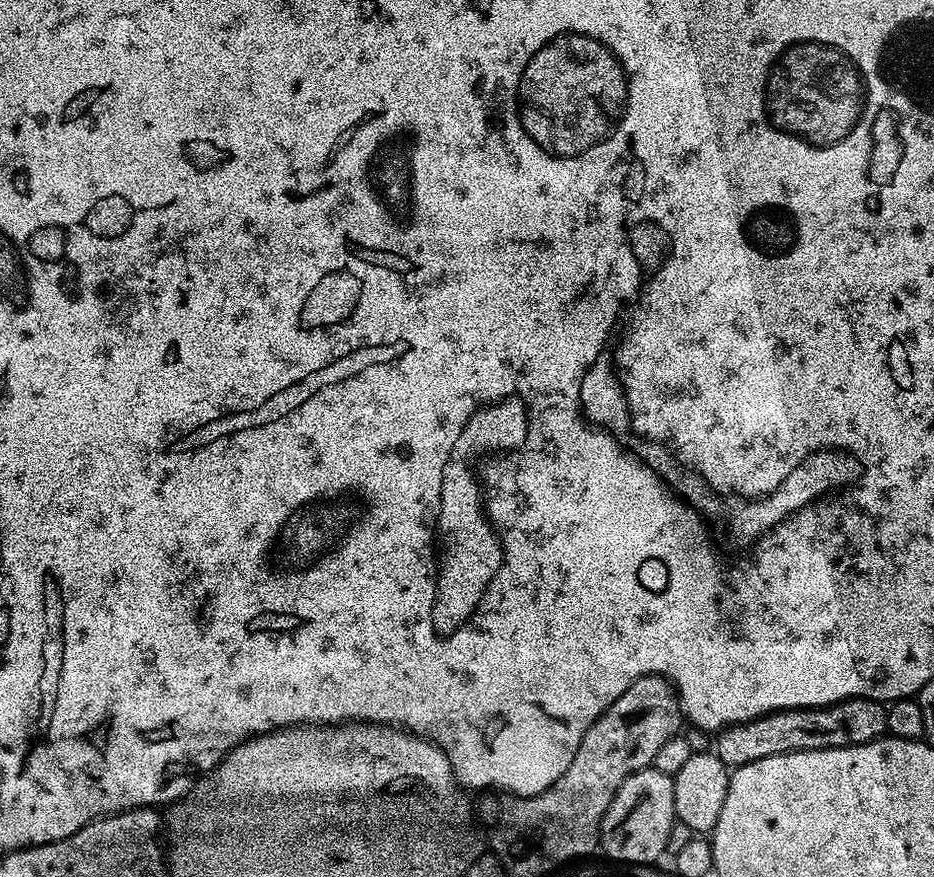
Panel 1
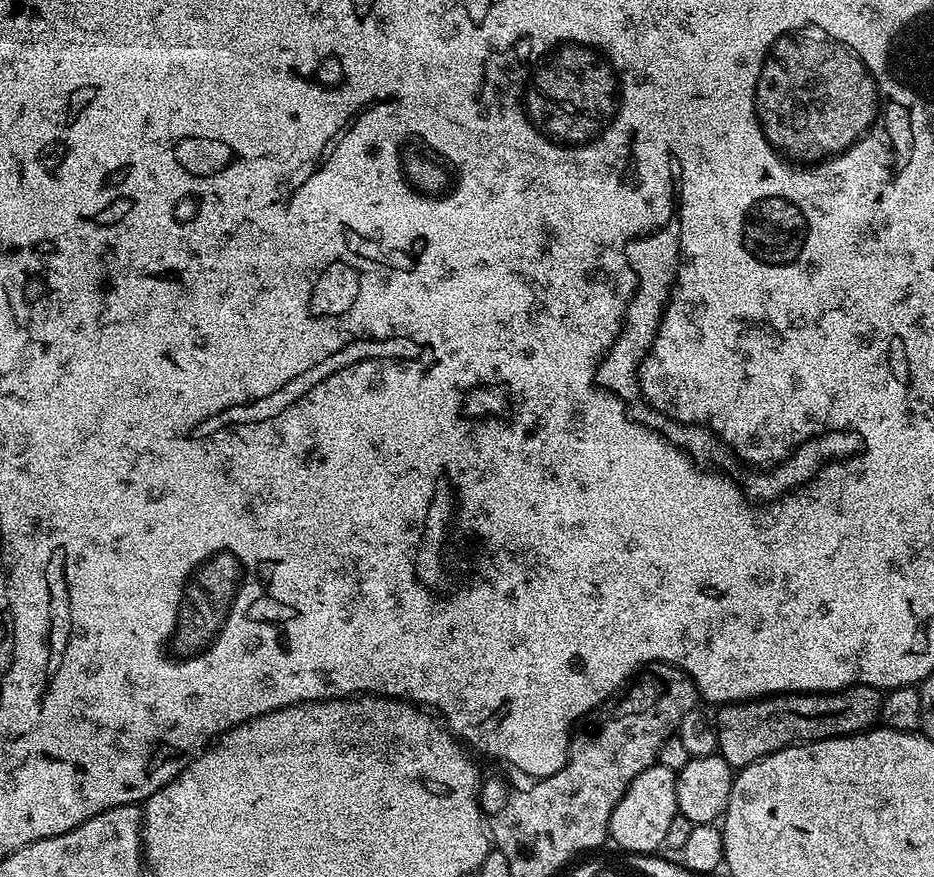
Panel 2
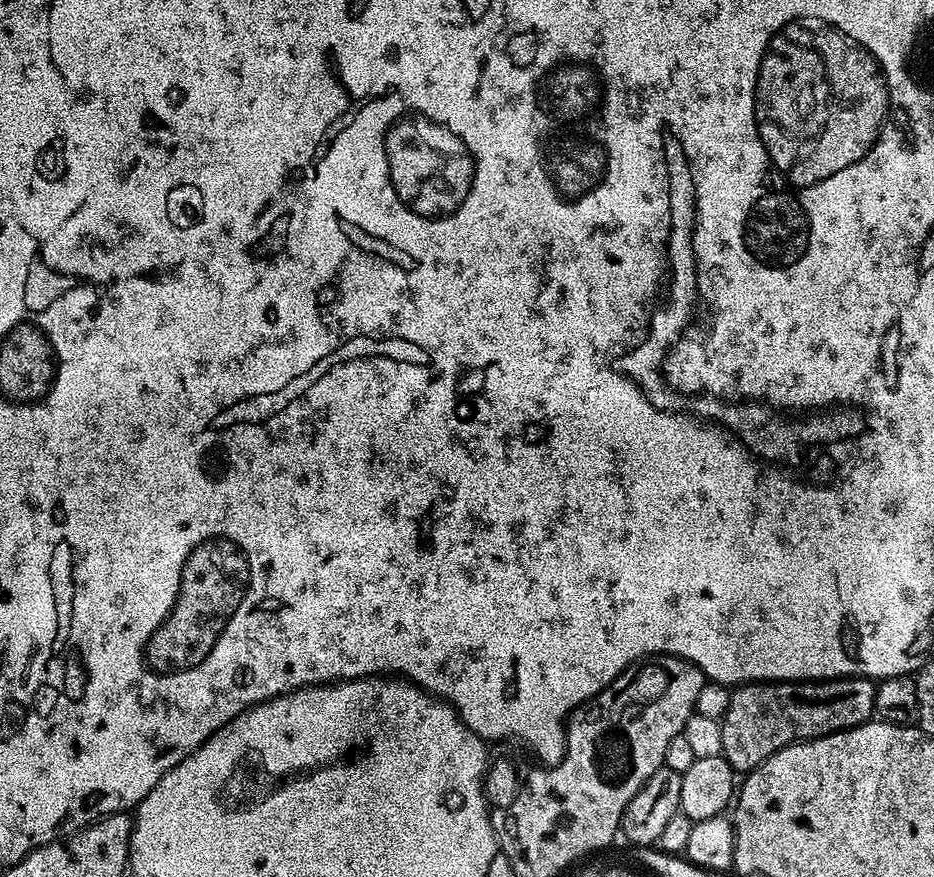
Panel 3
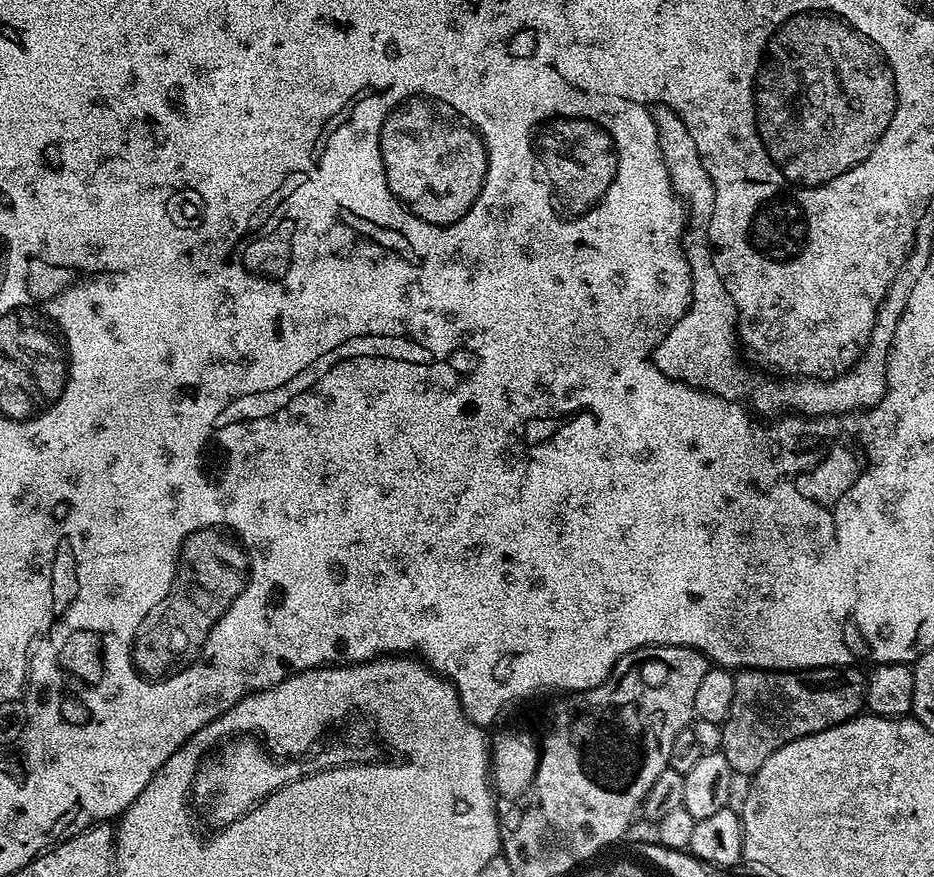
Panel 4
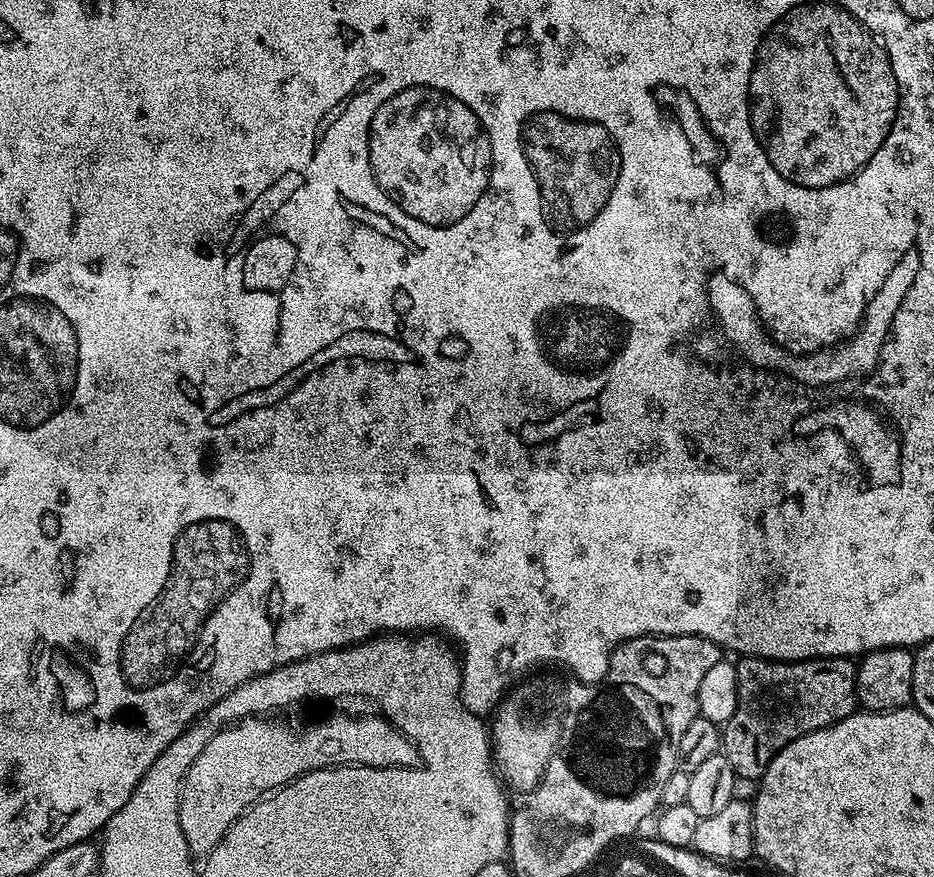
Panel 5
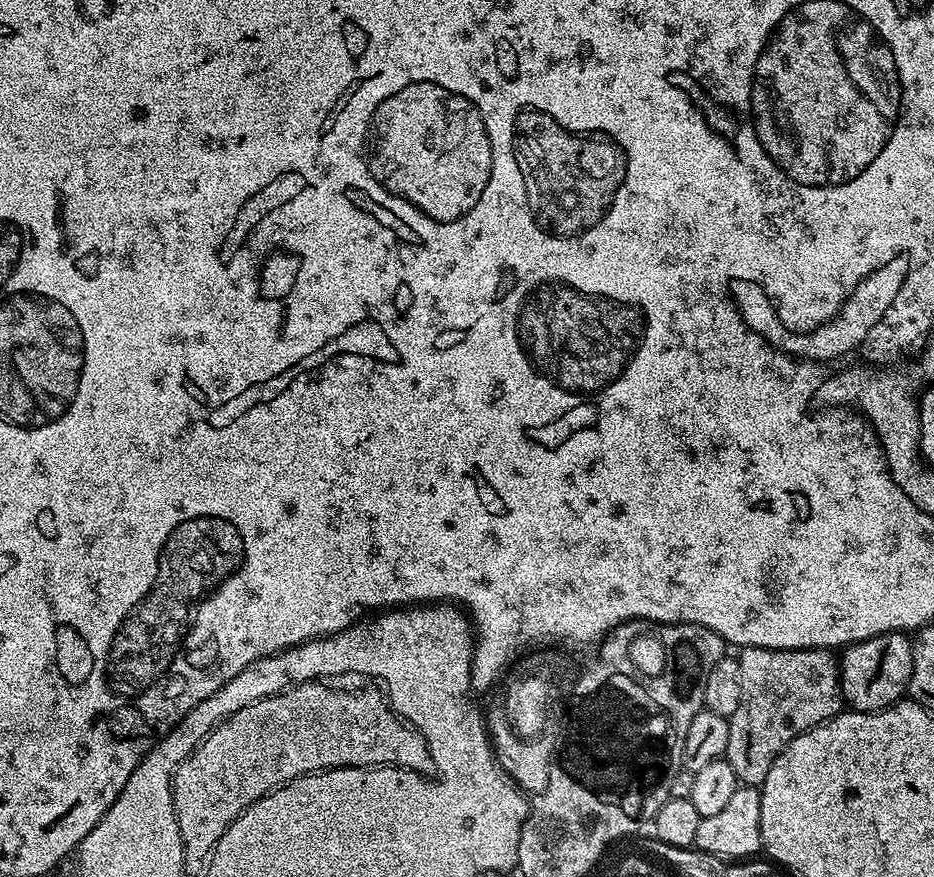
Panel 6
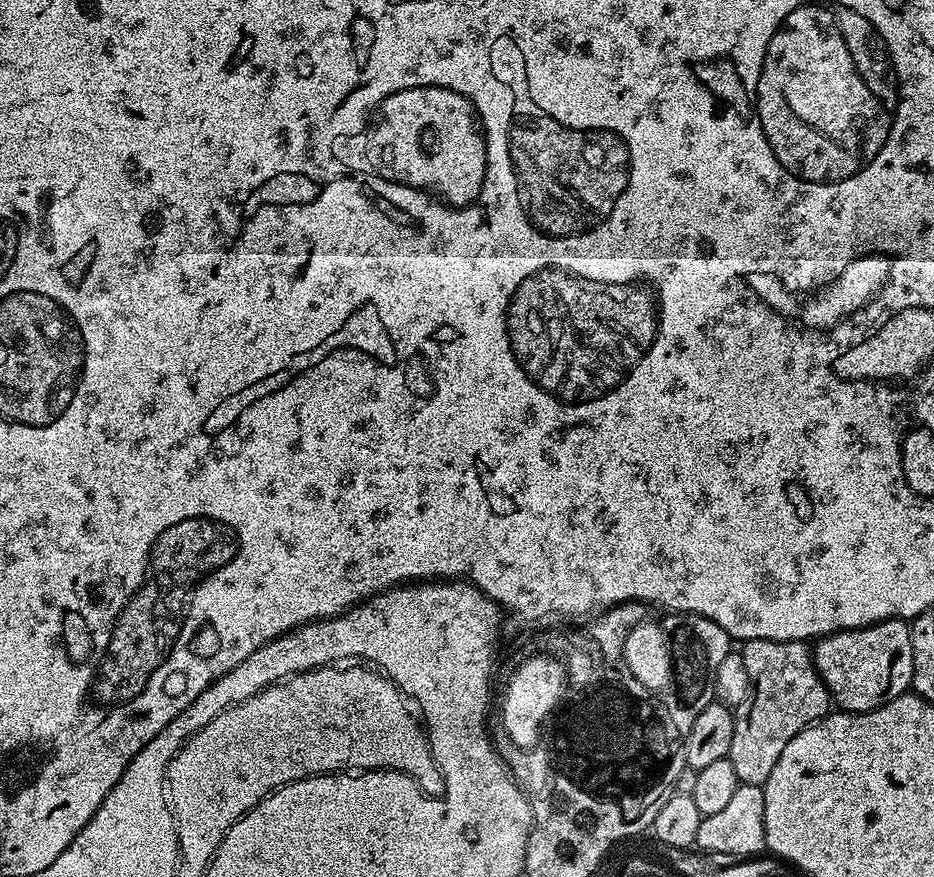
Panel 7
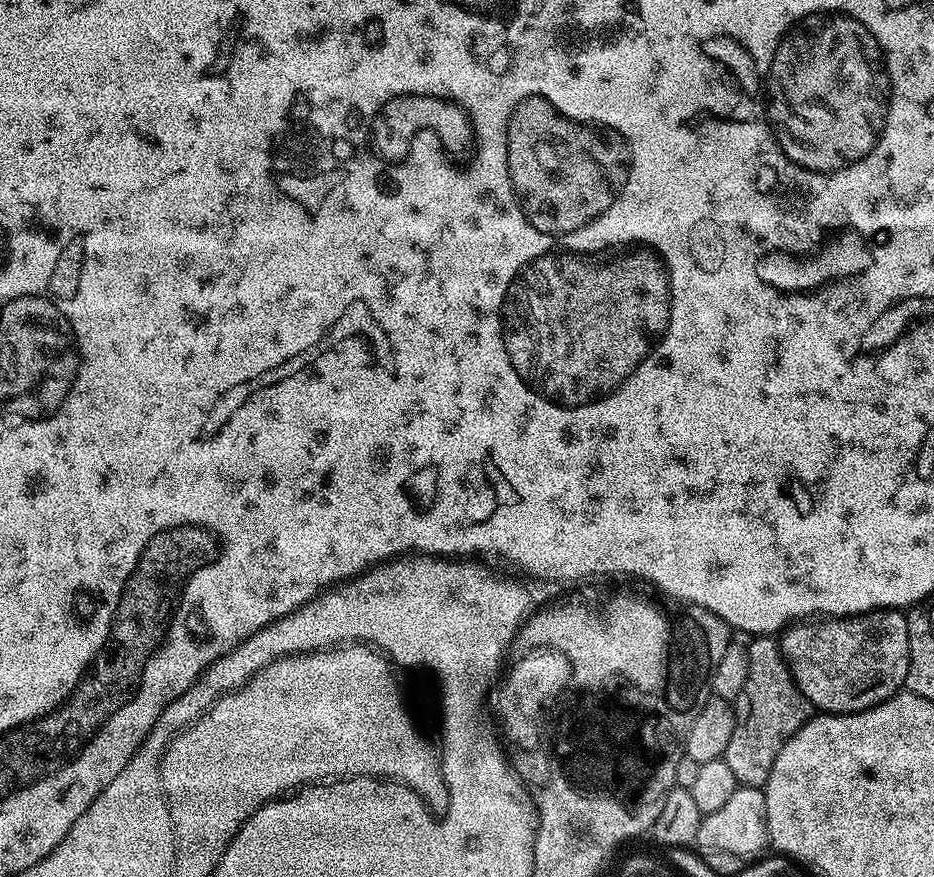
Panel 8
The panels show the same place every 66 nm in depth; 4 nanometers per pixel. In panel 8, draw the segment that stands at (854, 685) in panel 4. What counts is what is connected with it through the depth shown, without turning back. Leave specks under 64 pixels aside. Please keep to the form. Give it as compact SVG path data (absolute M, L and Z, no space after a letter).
M771 635L757 636L749 641L746 644L749 674L740 696L734 701L736 725L722 758L726 766L730 766L737 785L763 789L770 779L770 770L774 770L774 758L778 758L788 739L812 719L814 709L796 684L779 643Z

